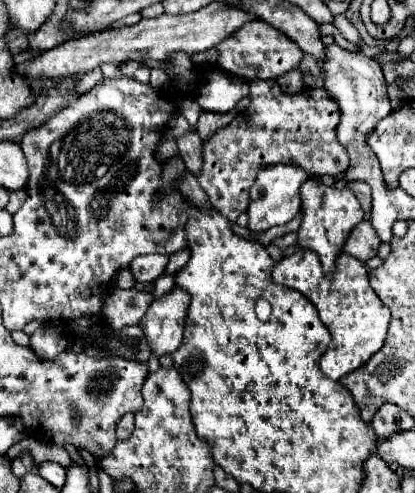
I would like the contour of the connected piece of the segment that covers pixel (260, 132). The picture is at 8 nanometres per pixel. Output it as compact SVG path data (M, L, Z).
M275 80L254 81L250 82L250 105L246 114L238 114L232 124L218 130L202 148L204 166L198 182L206 190L212 206L230 222L236 222L236 218L246 212L250 202L248 190L264 166L294 164L310 176L338 176L348 168L348 154L344 146L336 142L340 110L336 110L336 102L324 94L324 88L286 94Z

